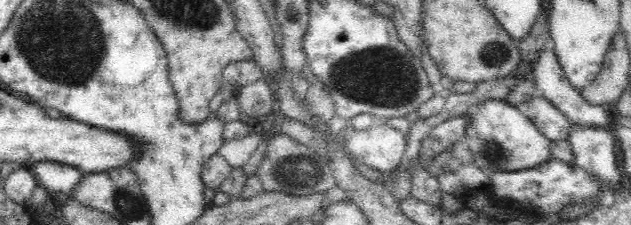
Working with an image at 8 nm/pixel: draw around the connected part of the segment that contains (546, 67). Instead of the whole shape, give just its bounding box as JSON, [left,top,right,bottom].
[529,50,611,128]

